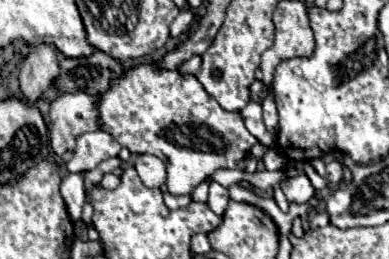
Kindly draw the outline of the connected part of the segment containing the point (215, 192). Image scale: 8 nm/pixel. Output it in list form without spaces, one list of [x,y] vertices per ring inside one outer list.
[[[210,182],[210,196],[208,196],[208,206],[216,212],[216,214],[224,214],[226,206],[228,206],[230,198],[228,198],[228,190],[224,186],[220,186],[218,182]]]

